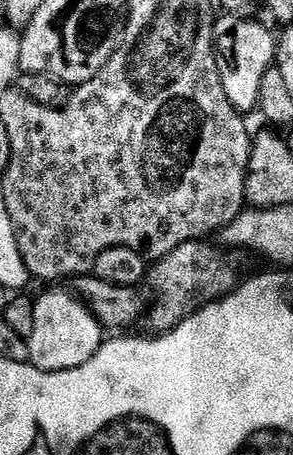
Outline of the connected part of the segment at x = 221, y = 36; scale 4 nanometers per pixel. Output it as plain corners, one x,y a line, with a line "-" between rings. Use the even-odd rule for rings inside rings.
222,16
214,24
214,53
218,55
220,84
224,84
224,96
239,112
253,111
260,96
260,83
264,72
276,62
276,34
261,26
254,18

